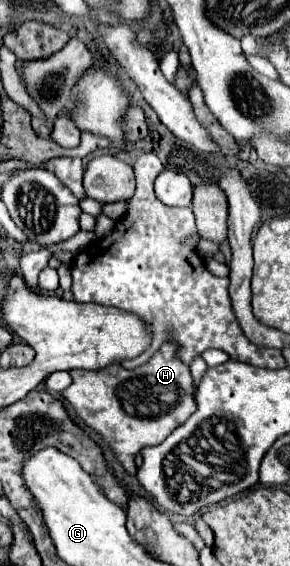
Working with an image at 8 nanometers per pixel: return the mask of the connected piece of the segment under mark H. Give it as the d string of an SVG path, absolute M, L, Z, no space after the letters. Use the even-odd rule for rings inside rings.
M172 338L166 340L146 364L134 370L120 370L120 364L112 364L102 370L70 370L70 374L72 384L62 396L90 428L102 434L131 476L137 473L134 456L142 448L162 444L172 430L196 412L194 380L190 368L178 358L178 344Z

